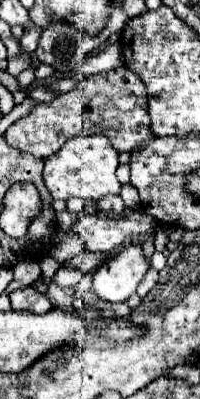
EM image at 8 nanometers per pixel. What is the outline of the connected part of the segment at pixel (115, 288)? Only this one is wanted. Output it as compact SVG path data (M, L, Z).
M128 245L96 269L92 277L92 293L106 303L126 303L136 293L148 267L142 247Z

